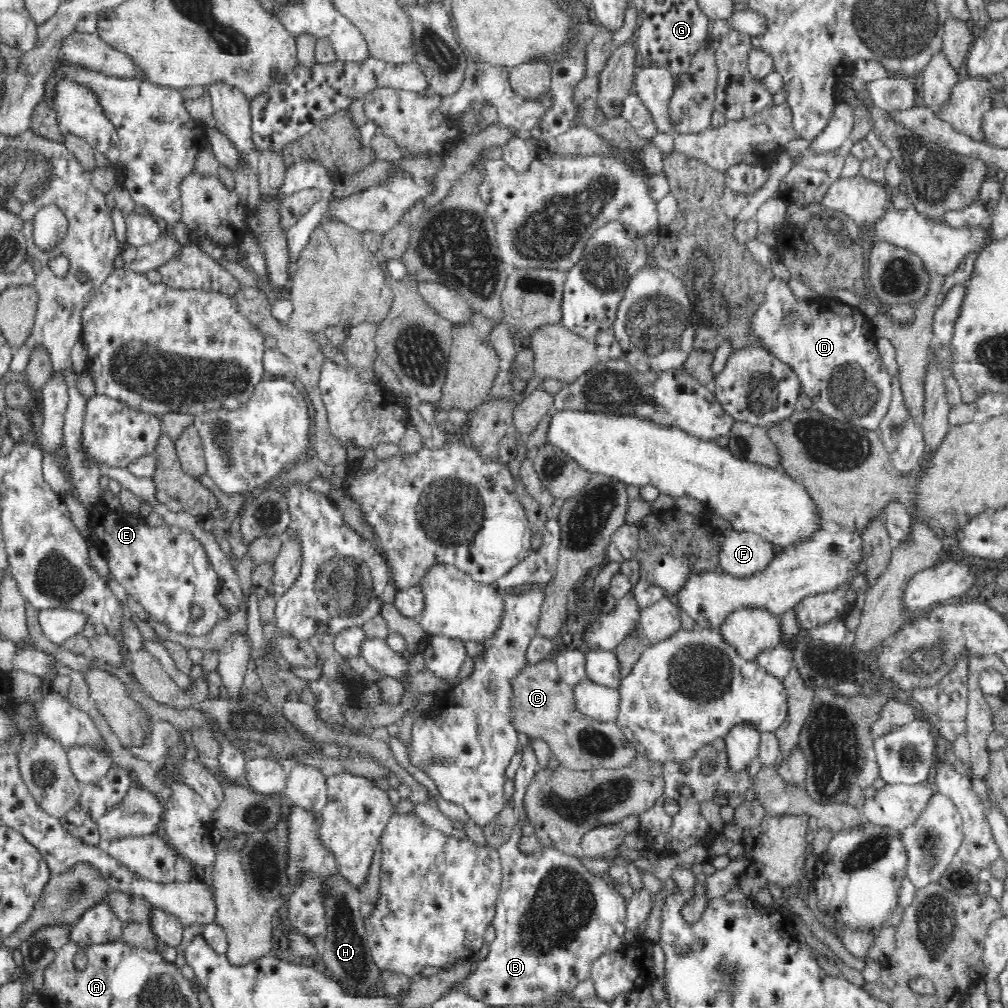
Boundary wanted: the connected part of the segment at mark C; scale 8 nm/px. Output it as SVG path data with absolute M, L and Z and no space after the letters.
M550 659L520 668L510 680L510 687L510 725L514 731L527 734L530 739L544 740L562 766L577 771L620 769L638 755L635 746L623 735L616 722L599 722L579 712L573 688L561 680Z

